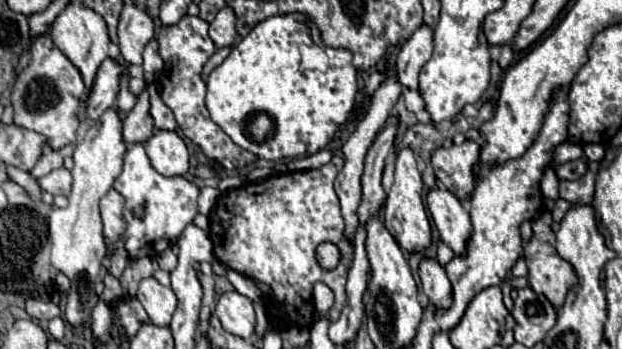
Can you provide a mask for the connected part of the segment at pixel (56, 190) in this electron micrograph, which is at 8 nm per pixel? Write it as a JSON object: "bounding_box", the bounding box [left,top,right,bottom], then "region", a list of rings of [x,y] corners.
{"bounding_box":[39,168,71,196],"region":[[[57,168],[53,172],[49,172],[47,176],[39,178],[39,186],[43,192],[49,194],[63,194],[67,196],[71,190],[71,172],[67,168]]]}

